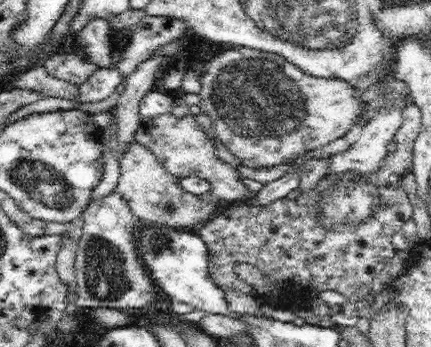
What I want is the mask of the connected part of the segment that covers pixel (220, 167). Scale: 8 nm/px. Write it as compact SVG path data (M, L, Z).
M170 111L156 116L156 118L143 119L138 127L135 140L151 150L157 157L159 164L168 173L176 176L177 180L189 176L207 180L214 200L243 203L253 197L255 192L249 191L243 184L243 177L240 177L241 169L234 168L215 155L213 139L205 134L205 130L199 126L195 118L196 112L185 116L185 118L176 118Z

